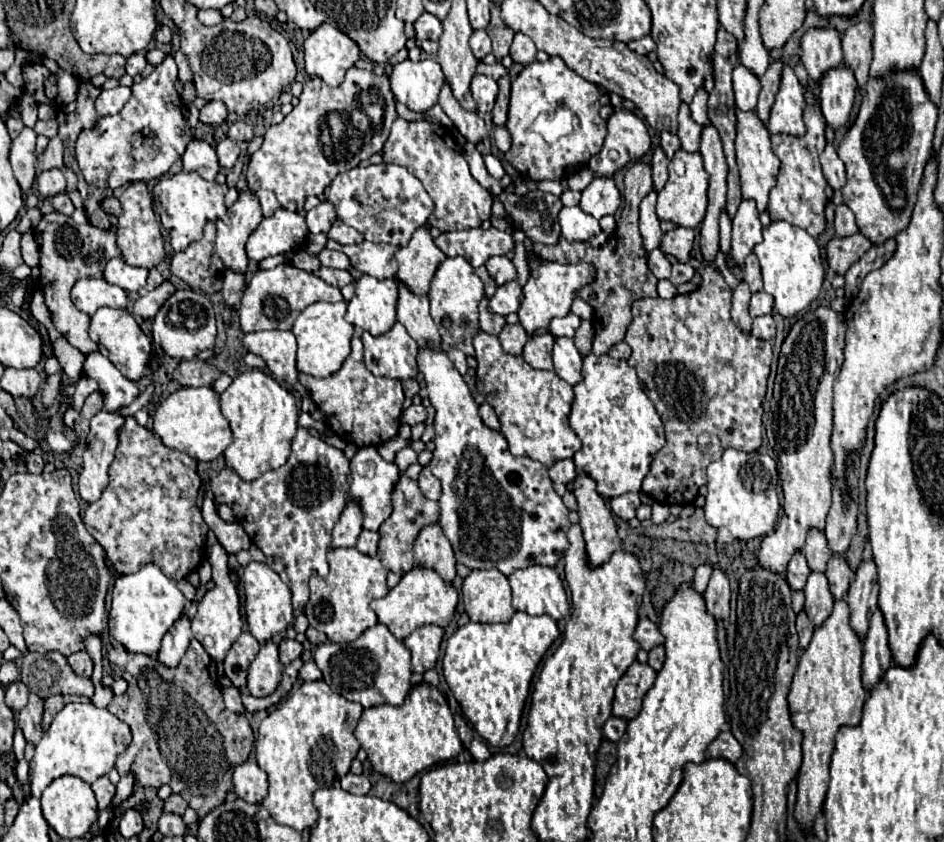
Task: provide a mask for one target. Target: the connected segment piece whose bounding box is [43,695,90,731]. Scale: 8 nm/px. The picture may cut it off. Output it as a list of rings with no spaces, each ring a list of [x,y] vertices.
[[[55,695],[55,697],[49,697],[49,699],[45,699],[45,713],[43,713],[43,731],[47,731],[47,729],[49,729],[49,725],[51,725],[51,719],[55,717],[55,713],[57,713],[57,711],[61,711],[61,709],[63,709],[67,703],[86,703],[88,701],[90,701],[90,699],[87,697],[74,695]]]

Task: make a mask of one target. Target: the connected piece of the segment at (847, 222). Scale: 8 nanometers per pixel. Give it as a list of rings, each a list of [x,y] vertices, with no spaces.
[[[839,205],[835,211],[835,233],[837,237],[851,237],[859,229],[855,225],[855,215],[847,205]]]

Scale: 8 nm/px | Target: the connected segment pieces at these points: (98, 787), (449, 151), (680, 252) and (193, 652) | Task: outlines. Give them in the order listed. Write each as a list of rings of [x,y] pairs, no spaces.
[[[101,775],[95,783],[91,783],[91,789],[97,797],[99,809],[107,809],[115,797],[115,785],[111,785],[111,781],[107,779],[107,775]]]
[[[399,117],[393,123],[389,139],[383,147],[383,161],[405,167],[423,183],[425,191],[435,203],[435,209],[429,217],[431,227],[441,231],[473,229],[481,227],[481,223],[491,217],[493,195],[471,177],[461,145],[451,133],[445,133],[443,127],[431,125],[427,121],[411,123]]]
[[[677,227],[663,235],[661,251],[675,257],[679,263],[687,263],[691,259],[691,249],[693,249],[693,231],[691,229]]]
[[[191,639],[187,653],[183,655],[181,663],[175,669],[167,669],[155,657],[131,653],[121,645],[109,649],[109,663],[113,671],[129,683],[123,695],[117,695],[111,699],[109,711],[115,717],[119,717],[123,723],[127,723],[133,735],[131,745],[123,753],[119,753],[115,767],[119,769],[121,775],[127,771],[135,771],[135,781],[143,787],[151,785],[159,789],[161,785],[171,785],[173,793],[179,793],[179,795],[169,795],[165,799],[167,813],[183,815],[189,803],[189,807],[193,807],[199,813],[199,817],[207,815],[213,807],[225,801],[227,791],[233,789],[233,783],[231,783],[233,767],[247,761],[253,749],[253,729],[249,725],[249,719],[245,713],[231,713],[225,707],[221,685],[213,671],[211,657],[207,655],[207,651],[201,647],[197,639]]]

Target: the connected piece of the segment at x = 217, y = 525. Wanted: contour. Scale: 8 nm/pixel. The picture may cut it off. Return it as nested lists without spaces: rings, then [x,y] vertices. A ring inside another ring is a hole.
[[[207,493],[203,499],[203,519],[209,525],[209,529],[215,533],[217,541],[223,545],[223,549],[229,555],[237,555],[239,551],[249,551],[251,549],[251,539],[247,533],[241,529],[239,523],[225,523],[215,509],[213,497]]]

